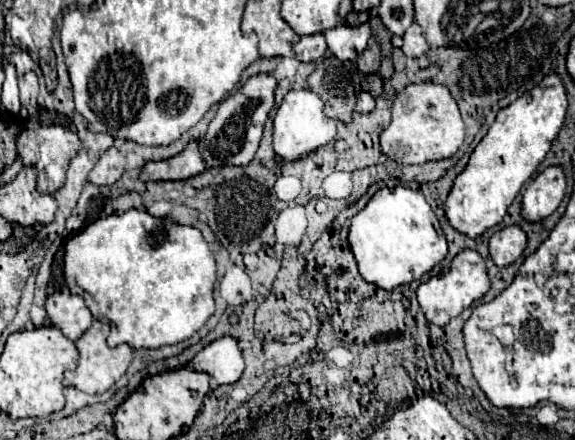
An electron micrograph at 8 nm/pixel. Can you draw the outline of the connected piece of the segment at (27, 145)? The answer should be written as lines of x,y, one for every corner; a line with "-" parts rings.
26,121
18,135
18,155
24,165
32,165
38,171
38,189
40,193
54,193
58,191
64,181
66,181
66,169
70,159
82,149
82,143
76,133
60,127
60,125
50,125
44,127
38,121

